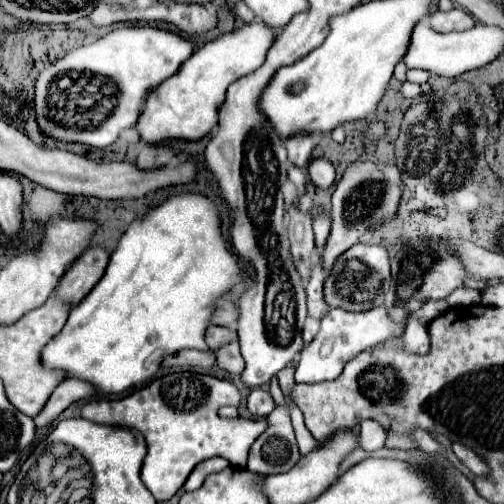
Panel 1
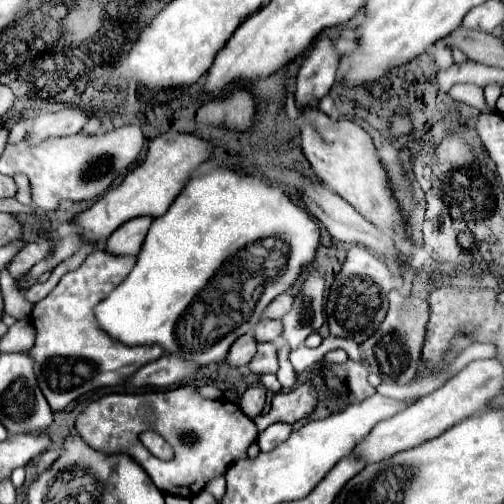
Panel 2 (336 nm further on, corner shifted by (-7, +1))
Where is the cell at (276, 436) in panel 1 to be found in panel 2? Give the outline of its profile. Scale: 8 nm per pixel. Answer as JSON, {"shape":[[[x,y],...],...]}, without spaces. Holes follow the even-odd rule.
{"shape":[[[271,424],[265,432],[259,434],[257,442],[261,446],[261,452],[271,452],[281,442],[285,442],[291,434],[291,424]]]}

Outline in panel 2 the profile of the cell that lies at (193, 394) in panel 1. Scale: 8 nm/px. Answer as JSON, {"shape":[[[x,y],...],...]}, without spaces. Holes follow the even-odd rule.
{"shape":[[[181,386],[175,390],[159,390],[159,392],[143,392],[143,394],[107,394],[95,402],[91,402],[77,418],[77,432],[79,436],[97,452],[103,454],[127,454],[131,456],[153,480],[153,484],[173,496],[183,496],[183,498],[193,498],[197,496],[205,484],[217,476],[225,476],[227,468],[235,460],[247,458],[247,448],[257,440],[257,428],[251,418],[243,416],[243,410],[229,402],[229,400],[207,400],[197,394],[195,386]],[[147,430],[157,432],[161,438],[165,438],[173,446],[173,460],[161,462],[155,458],[143,444],[139,442],[139,434]]]}

